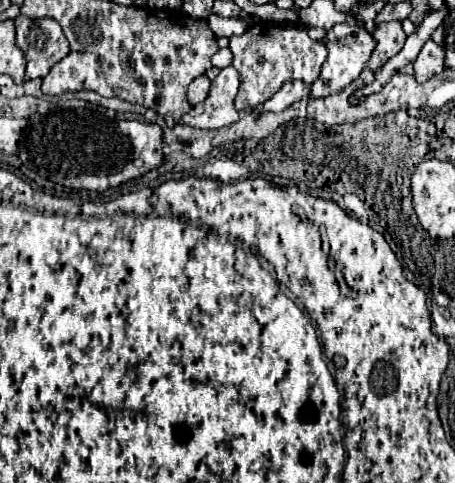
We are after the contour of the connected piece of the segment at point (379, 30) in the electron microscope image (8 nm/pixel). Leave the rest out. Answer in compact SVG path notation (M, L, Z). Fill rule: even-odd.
M390 21L390 23L378 25L374 31L374 37L376 37L378 45L372 51L368 67L372 71L378 71L390 57L394 57L404 47L406 33L402 31L402 25L398 21Z

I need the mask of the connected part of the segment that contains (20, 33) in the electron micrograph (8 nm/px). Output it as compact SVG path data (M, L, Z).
M20 15L14 23L16 43L28 59L26 79L46 77L48 71L70 53L68 39L54 19L44 17L32 21L26 15Z

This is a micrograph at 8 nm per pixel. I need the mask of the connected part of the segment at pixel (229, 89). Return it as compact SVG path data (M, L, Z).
M232 65L224 67L220 75L212 81L208 97L184 114L181 122L194 128L218 129L238 121L238 111L234 109L238 85L240 85L238 71Z

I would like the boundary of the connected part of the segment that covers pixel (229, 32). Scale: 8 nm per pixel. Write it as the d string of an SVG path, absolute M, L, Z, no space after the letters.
M208 15L208 25L210 29L216 33L216 37L232 37L232 35L242 35L246 31L246 23L238 18L218 17L218 15Z

